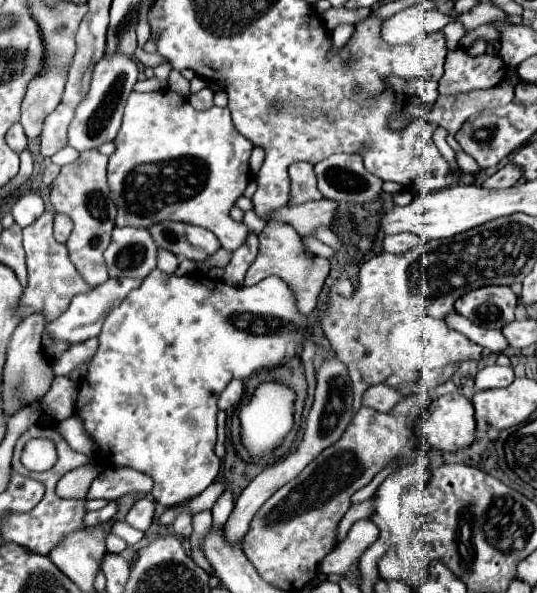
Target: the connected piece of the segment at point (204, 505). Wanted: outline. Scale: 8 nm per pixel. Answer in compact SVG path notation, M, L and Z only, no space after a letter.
M217 477L217 479L215 479L199 497L197 497L197 499L189 501L187 507L189 507L193 513L199 513L199 511L203 511L203 509L211 509L213 503L217 501L217 497L223 493L223 489L225 489L223 477Z

